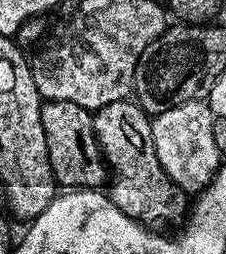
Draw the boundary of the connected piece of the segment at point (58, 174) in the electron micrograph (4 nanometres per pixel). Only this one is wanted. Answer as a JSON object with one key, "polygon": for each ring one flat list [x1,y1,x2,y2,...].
{"polygon":[[46,101,41,109,41,126,45,130,45,146,49,150,49,166,56,185,67,190,99,190,108,183,109,169,95,136,95,121,77,102]]}

